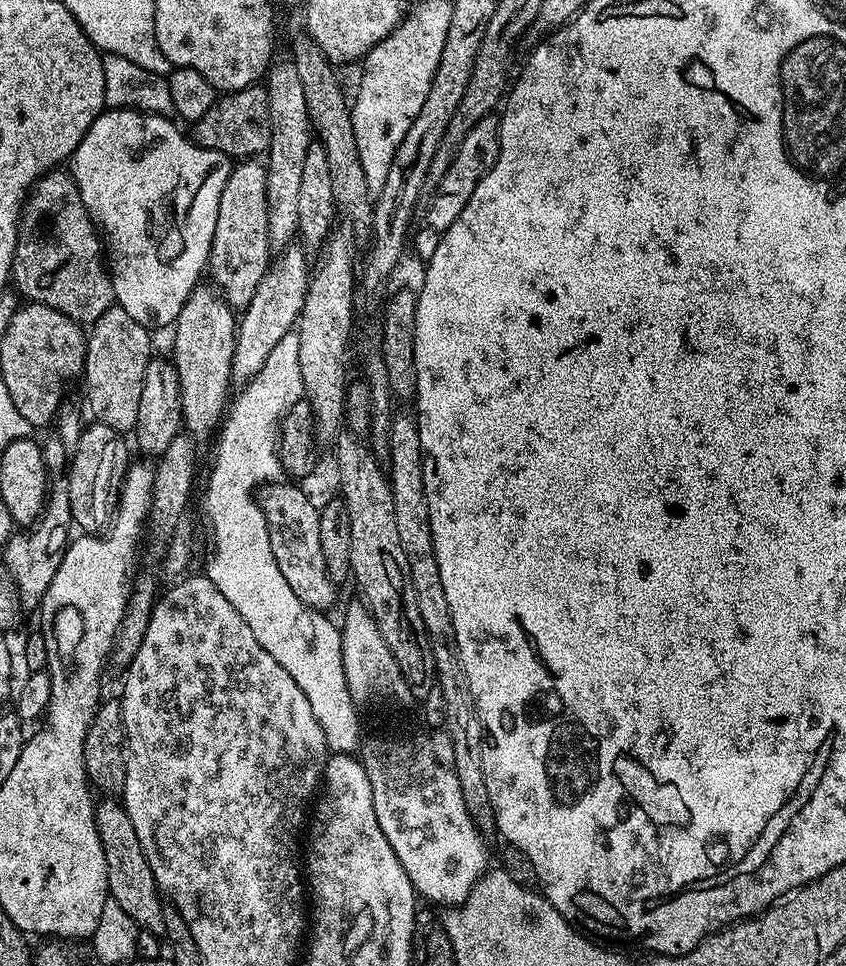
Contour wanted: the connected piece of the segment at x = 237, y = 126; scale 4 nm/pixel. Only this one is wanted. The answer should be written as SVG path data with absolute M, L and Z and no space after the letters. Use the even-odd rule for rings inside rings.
M264 86L240 88L236 92L221 95L200 120L195 121L195 143L215 152L225 152L230 158L256 158L267 153L272 137L268 90ZM240 156L240 157L236 157Z

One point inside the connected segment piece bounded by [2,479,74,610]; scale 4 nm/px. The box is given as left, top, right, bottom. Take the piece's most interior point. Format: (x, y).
(31, 557)

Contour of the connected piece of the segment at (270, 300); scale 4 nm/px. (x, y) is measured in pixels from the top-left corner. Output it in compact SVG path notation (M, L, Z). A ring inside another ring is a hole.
M299 247L286 248L259 283L250 306L243 309L237 325L234 358L231 360L232 381L235 385L242 386L255 377L265 365L270 351L299 321L310 279L310 264L308 268L304 255L305 251Z

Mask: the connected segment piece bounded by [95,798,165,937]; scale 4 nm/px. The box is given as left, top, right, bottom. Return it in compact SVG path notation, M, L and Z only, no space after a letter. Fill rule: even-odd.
M104 798L95 805L96 829L102 842L102 850L106 858L106 874L108 875L108 894L110 899L118 902L130 918L134 918L137 929L153 932L163 937L164 905L162 893L156 887L156 879L150 870L150 862L146 862L146 854L138 842L138 833L134 830L134 822L126 814L123 803L116 798Z

